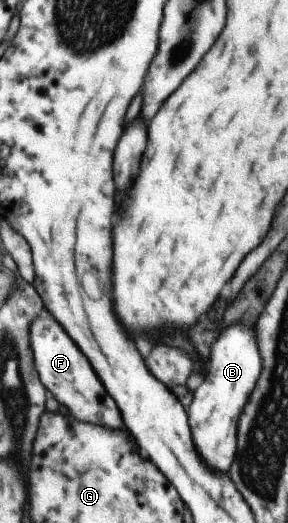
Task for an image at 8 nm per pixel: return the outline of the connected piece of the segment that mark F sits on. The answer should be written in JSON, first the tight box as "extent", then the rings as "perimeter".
{"extent":[31,311,126,433],"perimeter":[[[44,311],[42,317],[32,323],[31,343],[36,371],[40,373],[40,381],[44,381],[46,389],[56,397],[60,405],[68,407],[68,411],[78,421],[94,423],[94,425],[110,427],[110,429],[120,429],[126,433],[126,425],[120,417],[120,409],[116,407],[116,401],[106,393],[104,385],[100,383],[94,369],[90,367],[88,359],[74,345],[74,341],[66,335],[66,331],[50,317],[48,311]]]}

